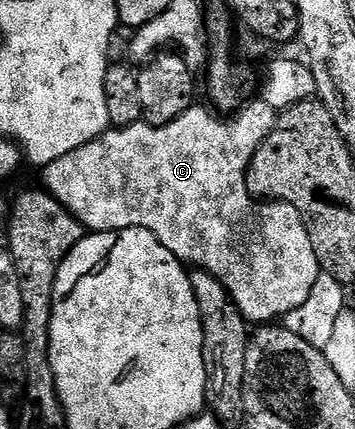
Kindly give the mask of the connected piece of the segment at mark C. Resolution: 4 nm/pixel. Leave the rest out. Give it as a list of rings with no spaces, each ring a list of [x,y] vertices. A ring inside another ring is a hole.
[[[248,100],[238,111],[232,112],[226,121],[226,116],[212,111],[210,108],[202,109],[199,103],[192,105],[185,115],[170,121],[168,125],[149,125],[140,123],[130,125],[124,129],[108,128],[106,133],[96,139],[77,147],[77,151],[69,151],[69,155],[61,155],[53,163],[49,163],[42,170],[46,192],[57,198],[69,212],[82,223],[84,230],[92,233],[113,233],[116,229],[147,229],[162,245],[169,247],[178,261],[184,266],[204,269],[209,275],[213,275],[229,291],[233,303],[243,313],[243,318],[249,323],[271,323],[276,319],[283,319],[287,313],[301,307],[310,297],[315,282],[321,270],[319,260],[313,251],[313,243],[309,239],[309,231],[301,219],[301,215],[287,201],[278,199],[270,203],[252,197],[247,190],[247,164],[253,159],[255,152],[261,147],[261,143],[273,131],[277,111],[265,100]]]

